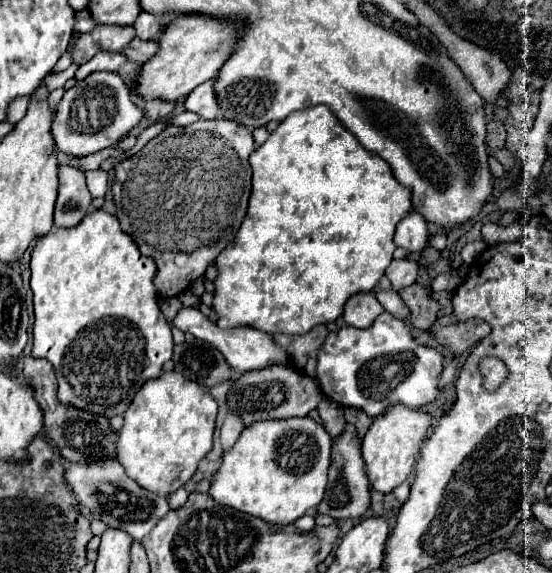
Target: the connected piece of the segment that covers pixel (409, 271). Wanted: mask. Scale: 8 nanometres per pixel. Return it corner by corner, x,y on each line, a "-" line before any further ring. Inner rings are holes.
392,260
392,264
386,270
386,276
394,284
396,290
406,288
416,282
418,276
418,264
412,260

